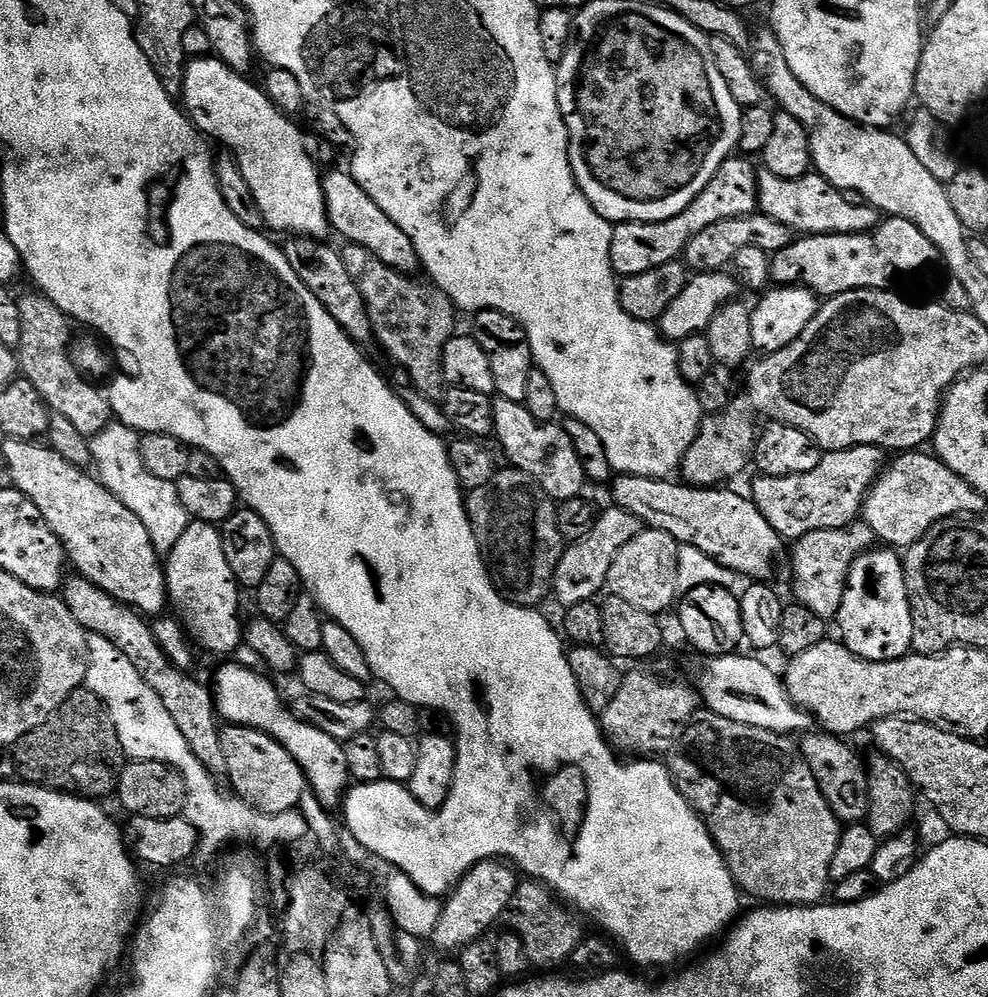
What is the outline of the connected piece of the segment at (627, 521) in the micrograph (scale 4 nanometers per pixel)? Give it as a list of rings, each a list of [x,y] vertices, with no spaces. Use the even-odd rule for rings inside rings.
[[[608,506],[608,509],[601,511],[594,522],[594,530],[586,534],[586,538],[569,543],[565,547],[562,558],[554,570],[552,579],[551,595],[556,596],[560,606],[569,608],[578,602],[596,600],[599,592],[605,591],[610,574],[610,565],[614,558],[618,558],[618,550],[630,542],[630,538],[637,536],[645,529],[644,524],[634,514],[629,514],[626,510],[615,506]]]

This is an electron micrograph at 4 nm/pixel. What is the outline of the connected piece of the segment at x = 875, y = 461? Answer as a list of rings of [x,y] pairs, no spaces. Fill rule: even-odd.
[[[856,444],[846,450],[824,452],[818,466],[807,474],[782,478],[757,475],[750,498],[762,518],[766,518],[785,541],[798,541],[814,530],[844,528],[861,519],[864,501],[886,467],[884,456],[885,449],[873,444]]]

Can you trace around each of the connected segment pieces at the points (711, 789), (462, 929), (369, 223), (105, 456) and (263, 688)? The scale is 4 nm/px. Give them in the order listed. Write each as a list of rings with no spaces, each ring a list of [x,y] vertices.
[[[707,710],[697,711],[694,719],[683,729],[680,741],[666,754],[668,773],[676,788],[686,798],[686,802],[700,815],[700,819],[707,826],[712,841],[720,847],[724,861],[728,864],[730,874],[736,879],[736,887],[745,897],[753,896],[768,906],[791,906],[793,908],[806,908],[821,903],[824,896],[830,892],[830,862],[834,862],[834,850],[838,850],[838,842],[842,831],[842,821],[836,817],[830,802],[820,789],[820,783],[814,778],[806,758],[800,755],[799,743],[791,735],[782,732],[762,730],[758,726],[746,726],[742,722],[730,722],[730,718],[722,718],[718,714]]]
[[[484,860],[481,864],[476,864],[461,878],[443,903],[441,917],[434,927],[430,944],[440,952],[448,952],[444,954],[456,954],[468,944],[481,939],[487,933],[484,931],[494,927],[496,919],[499,916],[501,919],[507,913],[508,903],[516,892],[517,883],[517,869],[503,860]]]
[[[347,171],[332,172],[323,177],[324,196],[328,200],[328,211],[330,213],[330,224],[340,236],[345,236],[348,244],[357,244],[370,254],[374,254],[383,264],[390,266],[399,272],[416,274],[421,271],[422,265],[418,254],[414,250],[414,242],[402,234],[402,229],[394,226],[386,214],[382,214],[382,206],[358,186],[356,179]]]
[[[119,422],[109,423],[108,427],[97,432],[90,440],[94,472],[100,483],[114,493],[148,527],[148,533],[153,538],[161,545],[173,545],[182,537],[190,517],[178,498],[175,483],[154,478],[154,474],[150,474],[150,470],[144,465],[140,453],[141,439],[141,433],[130,426]]]
[[[232,662],[216,672],[214,699],[217,713],[232,726],[263,729],[264,724],[288,724],[289,732],[282,736],[284,748],[300,763],[304,779],[313,791],[322,794],[322,803],[328,810],[341,803],[342,797],[350,787],[348,767],[344,761],[344,745],[339,740],[322,734],[304,720],[297,720],[293,711],[284,709],[280,701],[280,692],[263,676],[263,671],[243,668],[238,662]]]

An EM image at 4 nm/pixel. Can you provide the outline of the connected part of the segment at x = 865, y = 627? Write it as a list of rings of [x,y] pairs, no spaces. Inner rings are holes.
[[[873,547],[863,552],[854,562],[842,598],[839,624],[839,639],[855,656],[874,662],[886,662],[897,660],[912,652],[914,638],[912,604],[908,601],[901,557],[891,547]]]

